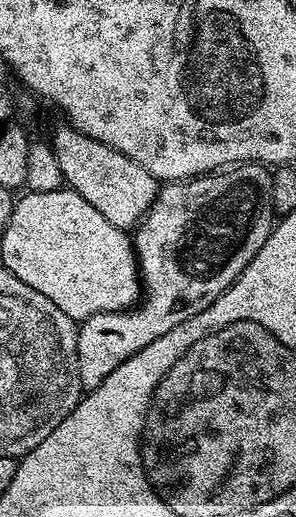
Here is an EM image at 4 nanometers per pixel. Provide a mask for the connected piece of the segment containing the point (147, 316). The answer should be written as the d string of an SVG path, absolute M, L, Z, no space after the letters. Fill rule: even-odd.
M246 162L221 168L199 178L190 178L187 182L165 182L156 191L156 199L151 208L144 213L134 230L136 260L140 268L140 281L143 286L139 303L127 310L115 310L109 314L95 314L79 323L78 340L78 376L85 391L98 388L118 364L130 356L142 352L146 344L166 336L170 328L178 328L182 320L198 316L254 260L258 248L266 244L272 234L274 211L272 208L272 175L267 165L258 162Z

